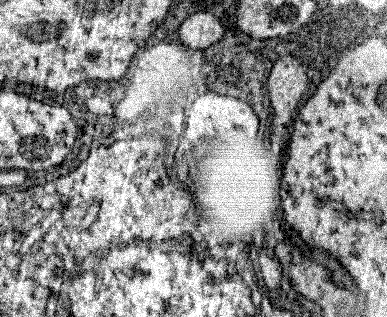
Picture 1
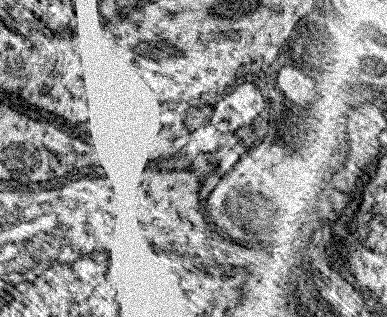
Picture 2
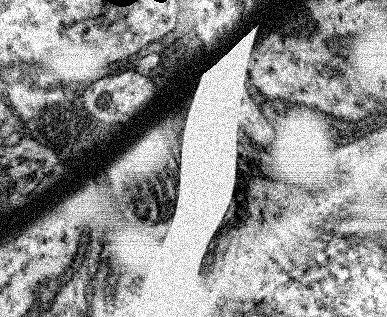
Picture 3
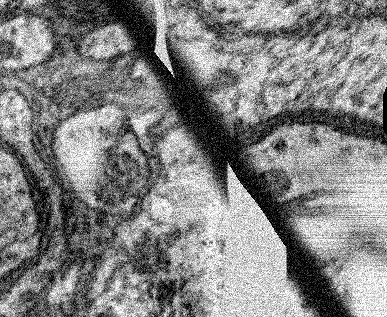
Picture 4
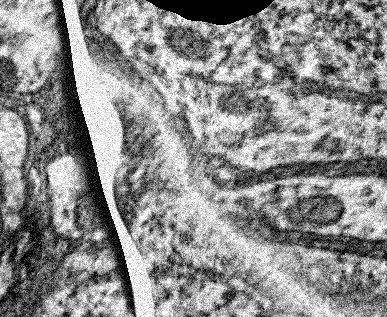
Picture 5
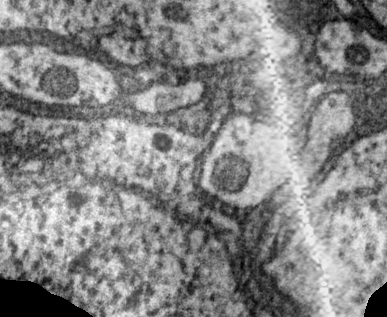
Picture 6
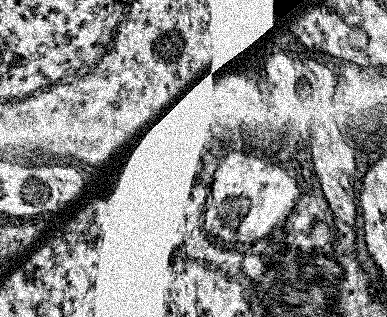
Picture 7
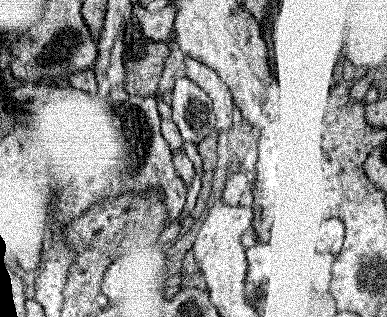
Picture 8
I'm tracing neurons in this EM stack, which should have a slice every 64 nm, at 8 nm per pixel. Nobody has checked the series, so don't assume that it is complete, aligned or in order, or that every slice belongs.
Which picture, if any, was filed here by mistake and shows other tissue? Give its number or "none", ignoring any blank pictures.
8

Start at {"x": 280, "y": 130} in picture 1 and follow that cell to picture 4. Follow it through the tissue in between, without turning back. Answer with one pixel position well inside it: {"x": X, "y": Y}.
{"x": 10, "y": 115}

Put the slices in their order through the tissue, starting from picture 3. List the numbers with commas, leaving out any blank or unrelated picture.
3, 1, 4, 2, 5, 6, 7

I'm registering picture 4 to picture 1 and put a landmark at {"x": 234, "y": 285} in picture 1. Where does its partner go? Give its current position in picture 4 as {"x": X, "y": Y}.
{"x": 121, "y": 305}

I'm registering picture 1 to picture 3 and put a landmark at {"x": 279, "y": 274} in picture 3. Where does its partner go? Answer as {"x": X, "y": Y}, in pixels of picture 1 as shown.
{"x": 94, "y": 225}

